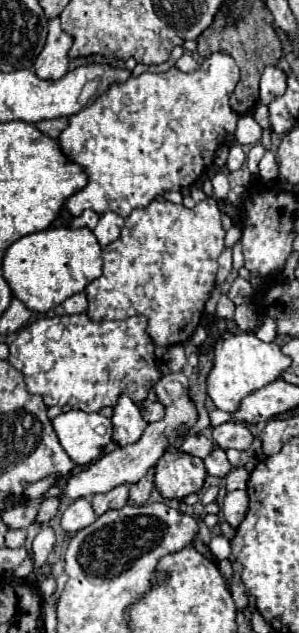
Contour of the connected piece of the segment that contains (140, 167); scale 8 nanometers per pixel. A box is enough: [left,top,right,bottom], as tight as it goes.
[58,53,240,219]

